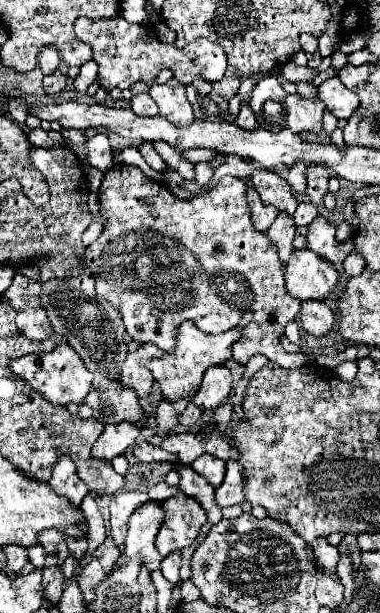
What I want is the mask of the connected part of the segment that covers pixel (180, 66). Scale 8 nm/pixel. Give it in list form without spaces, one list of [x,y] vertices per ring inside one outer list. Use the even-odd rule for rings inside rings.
[[[123,16],[101,18],[101,20],[79,18],[75,22],[75,34],[79,40],[87,42],[93,48],[93,60],[99,66],[97,80],[105,92],[111,92],[113,88],[127,90],[135,82],[153,84],[155,76],[163,68],[169,68],[173,76],[183,84],[193,84],[197,76],[201,76],[205,82],[217,82],[223,78],[227,70],[227,58],[221,46],[207,42],[205,38],[195,40],[185,48],[163,44],[151,26],[131,24]]]

